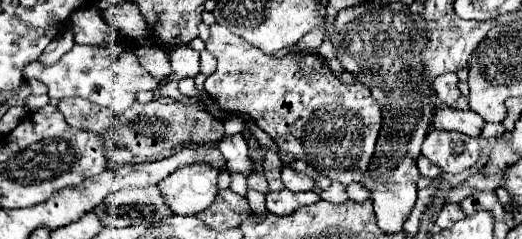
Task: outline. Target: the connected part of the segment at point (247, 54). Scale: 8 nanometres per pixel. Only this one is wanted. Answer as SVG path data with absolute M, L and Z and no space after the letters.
M222 24L210 26L210 38L206 40L206 50L212 52L218 60L218 68L214 74L210 74L204 82L204 90L218 102L218 106L226 112L238 112L248 114L250 120L254 120L278 146L280 152L292 154L296 160L302 160L316 168L320 174L328 176L330 180L336 180L344 186L352 182L362 182L370 158L374 154L374 144L380 132L380 106L370 96L370 90L362 84L344 86L338 82L338 78L332 74L332 70L320 62L318 56L304 54L304 52L290 52L282 58L274 58L268 54L262 54L258 48L250 44L236 44L238 38Z

